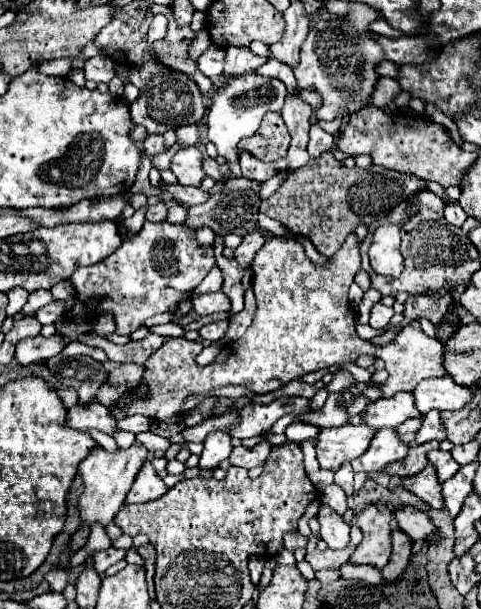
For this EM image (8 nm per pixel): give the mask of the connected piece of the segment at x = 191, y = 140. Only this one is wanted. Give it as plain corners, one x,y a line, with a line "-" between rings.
188,124
188,126
180,126
176,128
176,142
180,144
180,148
190,148
198,144
198,126
196,124

